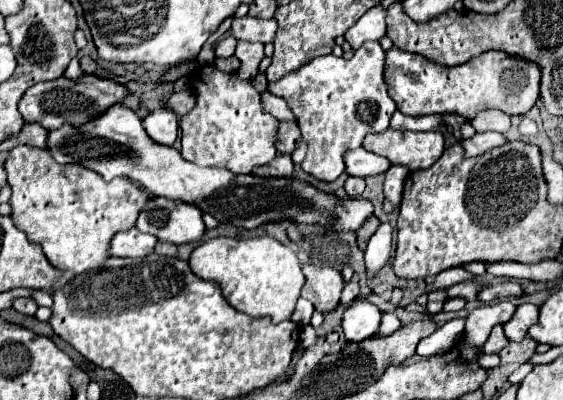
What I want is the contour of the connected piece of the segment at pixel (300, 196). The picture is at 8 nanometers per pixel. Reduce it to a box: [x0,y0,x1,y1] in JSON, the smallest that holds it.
[47,105,373,233]

